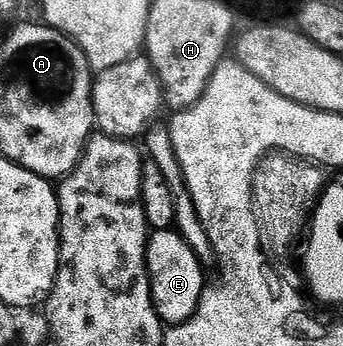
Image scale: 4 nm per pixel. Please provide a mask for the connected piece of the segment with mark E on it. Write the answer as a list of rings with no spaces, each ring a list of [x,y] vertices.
[[[151,231],[147,240],[147,272],[151,278],[151,300],[164,324],[183,323],[197,309],[203,296],[205,278],[204,264],[193,253],[193,249],[183,240],[178,231]]]

